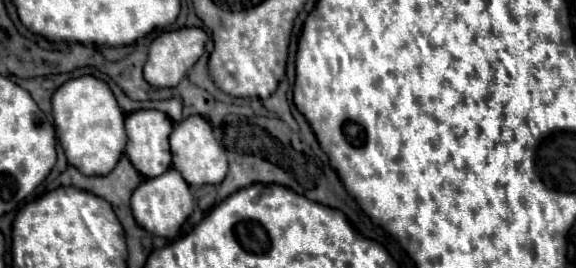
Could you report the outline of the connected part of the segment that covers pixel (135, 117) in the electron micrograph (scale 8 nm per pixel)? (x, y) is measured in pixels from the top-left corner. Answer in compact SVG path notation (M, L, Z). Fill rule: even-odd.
M141 109L133 111L125 117L125 133L127 133L127 149L133 167L143 177L157 177L163 175L171 167L171 153L169 153L169 133L173 129L173 121L155 109Z

